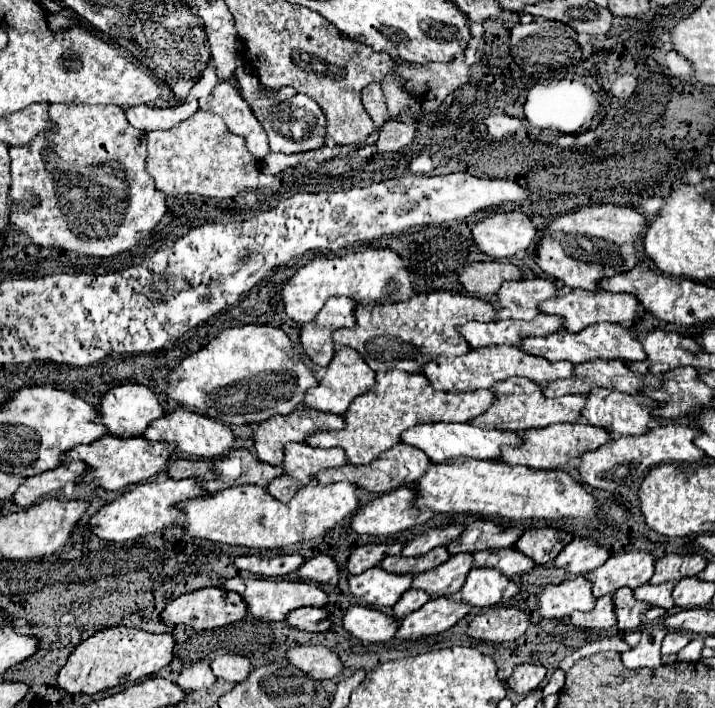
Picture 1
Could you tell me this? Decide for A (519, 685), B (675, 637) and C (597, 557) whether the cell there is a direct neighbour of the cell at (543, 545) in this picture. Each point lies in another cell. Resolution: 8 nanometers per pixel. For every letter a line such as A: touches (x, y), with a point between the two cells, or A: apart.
A: apart
B: apart
C: touches (562, 550)

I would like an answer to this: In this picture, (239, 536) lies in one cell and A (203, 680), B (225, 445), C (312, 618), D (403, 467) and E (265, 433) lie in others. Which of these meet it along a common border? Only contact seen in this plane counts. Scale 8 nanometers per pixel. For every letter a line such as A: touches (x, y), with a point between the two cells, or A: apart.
A: apart
B: apart
C: apart
D: touches (338, 482)
E: apart

